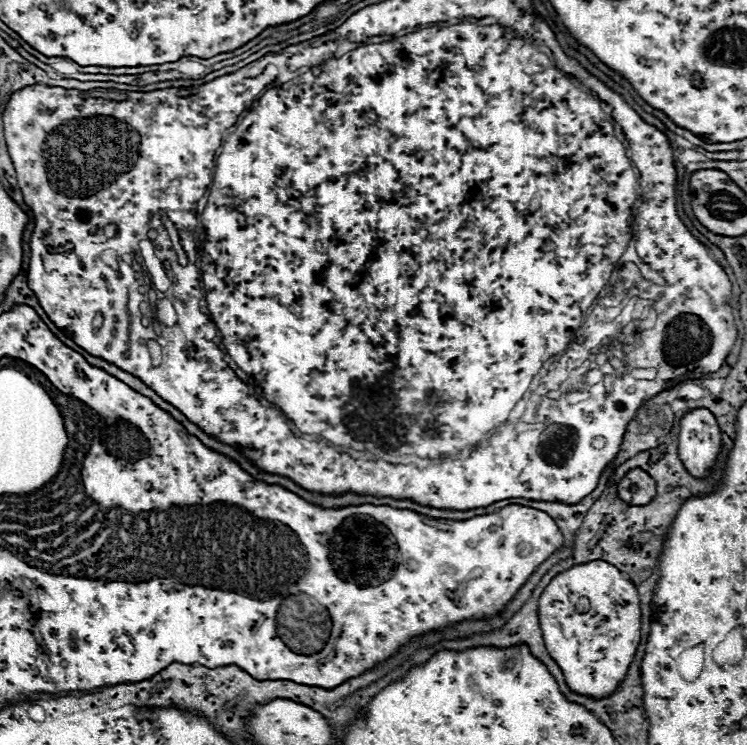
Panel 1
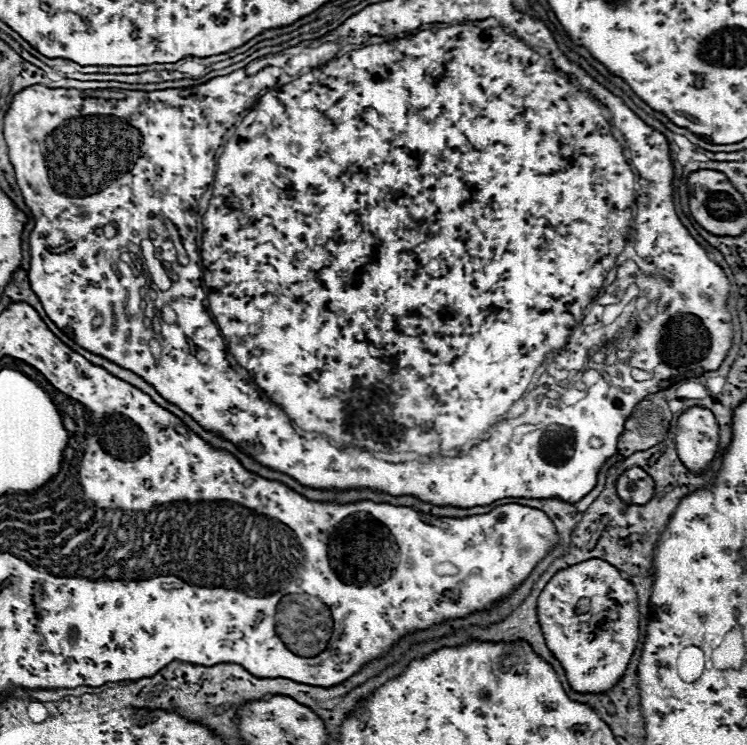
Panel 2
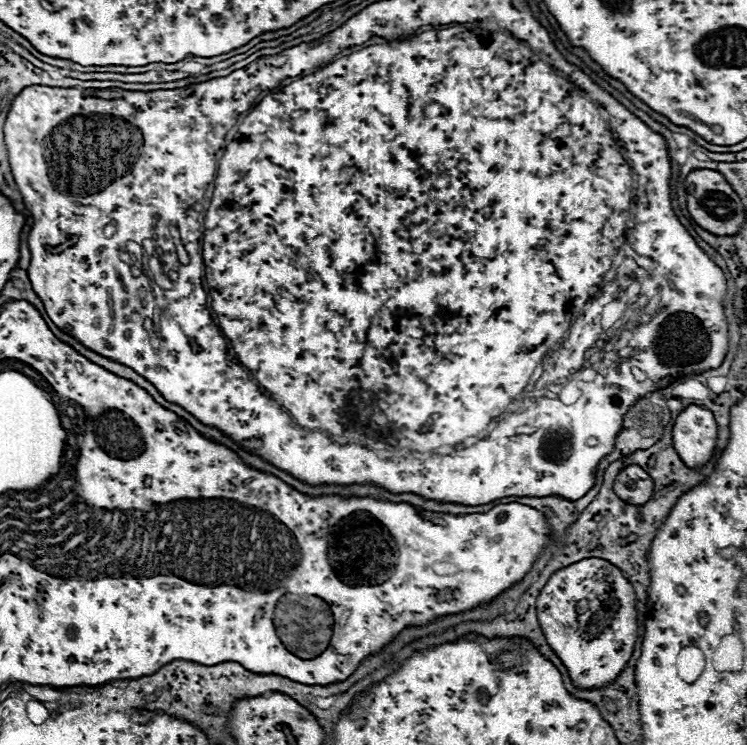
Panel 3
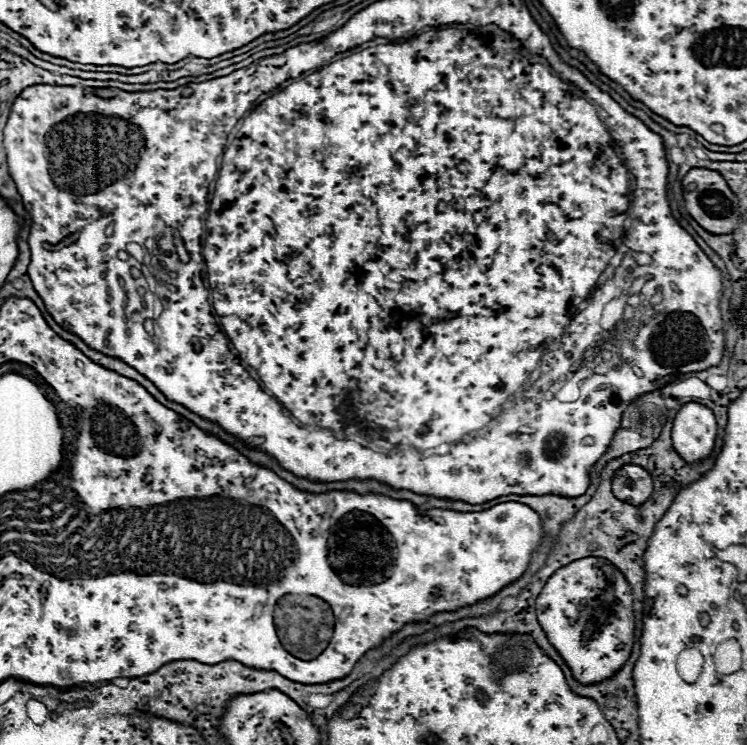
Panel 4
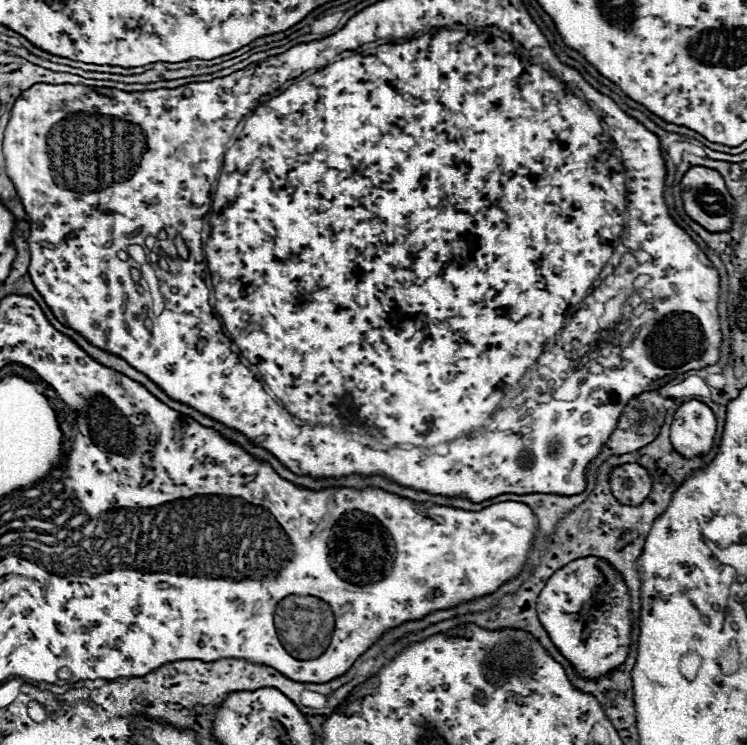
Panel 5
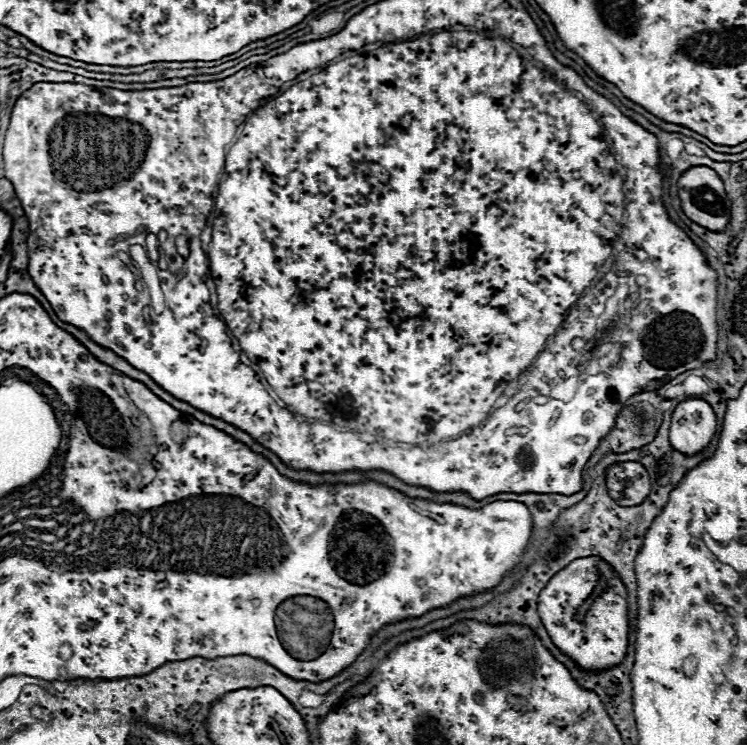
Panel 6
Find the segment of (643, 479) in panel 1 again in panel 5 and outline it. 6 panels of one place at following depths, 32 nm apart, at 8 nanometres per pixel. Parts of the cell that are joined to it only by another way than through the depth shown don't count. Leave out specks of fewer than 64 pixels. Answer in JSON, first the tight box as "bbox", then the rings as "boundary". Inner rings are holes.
{"bbox":[608,462,652,506],"boundary":[[[634,462],[612,468],[608,482],[610,482],[612,496],[624,506],[642,504],[642,500],[646,500],[648,494],[652,492],[652,480],[646,468]]]}

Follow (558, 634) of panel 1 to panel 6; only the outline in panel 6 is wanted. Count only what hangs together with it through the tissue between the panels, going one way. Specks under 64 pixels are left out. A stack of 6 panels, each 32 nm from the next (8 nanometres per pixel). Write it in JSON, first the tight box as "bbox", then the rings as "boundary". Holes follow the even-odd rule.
{"bbox":[538,556,628,668],"boundary":[[[598,556],[578,558],[556,572],[538,596],[538,614],[554,640],[580,668],[610,668],[624,658],[628,646],[628,602],[618,574]]]}

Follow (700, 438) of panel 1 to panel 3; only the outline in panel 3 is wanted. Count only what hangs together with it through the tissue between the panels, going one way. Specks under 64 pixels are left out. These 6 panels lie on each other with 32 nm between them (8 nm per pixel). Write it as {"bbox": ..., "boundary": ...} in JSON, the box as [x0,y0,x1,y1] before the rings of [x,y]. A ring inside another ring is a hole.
{"bbox":[672,404,718,468],"boundary":[[[690,404],[676,416],[672,440],[678,456],[690,468],[698,468],[710,460],[716,446],[716,434],[718,426],[714,414],[708,408]]]}

